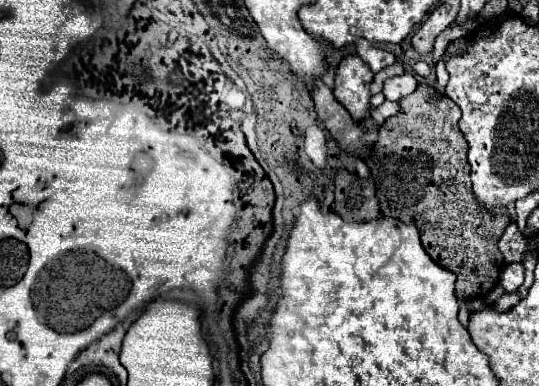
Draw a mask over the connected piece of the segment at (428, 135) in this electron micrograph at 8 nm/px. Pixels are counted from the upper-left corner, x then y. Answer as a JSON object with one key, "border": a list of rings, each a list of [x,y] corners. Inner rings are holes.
{"border":[[[419,84],[417,90],[399,100],[399,114],[387,118],[379,128],[379,140],[373,148],[371,158],[371,174],[377,186],[377,198],[381,202],[381,214],[399,218],[403,222],[413,222],[421,232],[421,244],[427,254],[439,262],[439,266],[457,274],[455,294],[457,298],[469,300],[475,296],[487,296],[493,286],[499,282],[501,268],[505,266],[503,256],[499,252],[499,238],[503,234],[503,224],[491,224],[491,214],[479,210],[475,204],[471,178],[469,178],[469,162],[467,162],[467,140],[459,130],[459,106],[445,94],[439,94],[429,84]]]}

